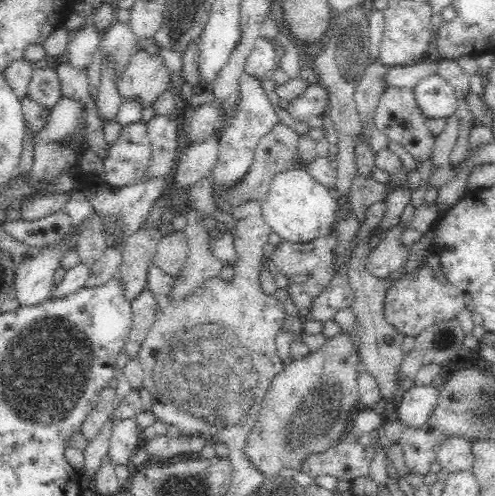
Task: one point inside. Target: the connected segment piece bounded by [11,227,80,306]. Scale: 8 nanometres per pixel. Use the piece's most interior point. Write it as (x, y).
(34, 277)

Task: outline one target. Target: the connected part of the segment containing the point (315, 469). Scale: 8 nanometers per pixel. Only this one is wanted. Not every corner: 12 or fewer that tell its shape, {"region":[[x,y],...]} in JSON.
{"region":[[340,436],[310,454],[300,471],[312,479],[369,476],[359,441]]}

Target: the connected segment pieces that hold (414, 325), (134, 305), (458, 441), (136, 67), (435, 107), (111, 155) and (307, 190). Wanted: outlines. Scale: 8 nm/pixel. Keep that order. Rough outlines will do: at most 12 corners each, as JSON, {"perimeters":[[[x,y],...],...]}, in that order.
{"perimeters":[[[427,264],[392,281],[386,321],[416,338],[457,318],[462,293]],[[148,286],[131,301],[132,326],[123,348],[129,360],[156,320]],[[452,435],[440,443],[437,462],[449,473],[471,470],[468,439]],[[140,49],[115,77],[122,100],[152,105],[170,86],[160,55]],[[438,74],[413,90],[426,119],[447,119],[459,106],[454,87]],[[144,122],[122,127],[104,182],[134,185],[152,156]],[[298,165],[261,202],[271,232],[291,243],[329,238],[333,190]]]}

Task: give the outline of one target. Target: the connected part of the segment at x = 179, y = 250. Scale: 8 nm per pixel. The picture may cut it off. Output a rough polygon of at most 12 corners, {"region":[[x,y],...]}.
{"region":[[173,232],[158,241],[154,263],[175,277],[187,257],[187,238]]}

